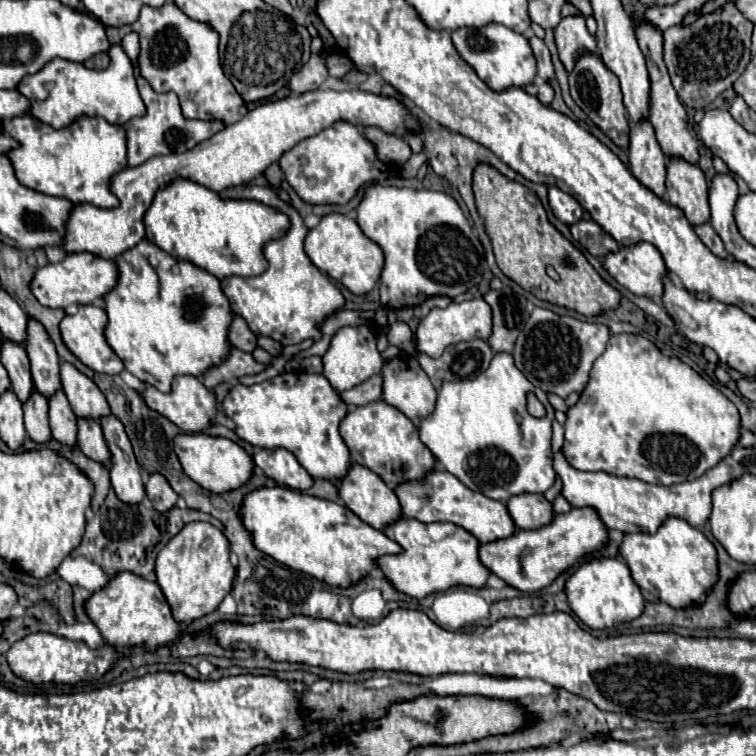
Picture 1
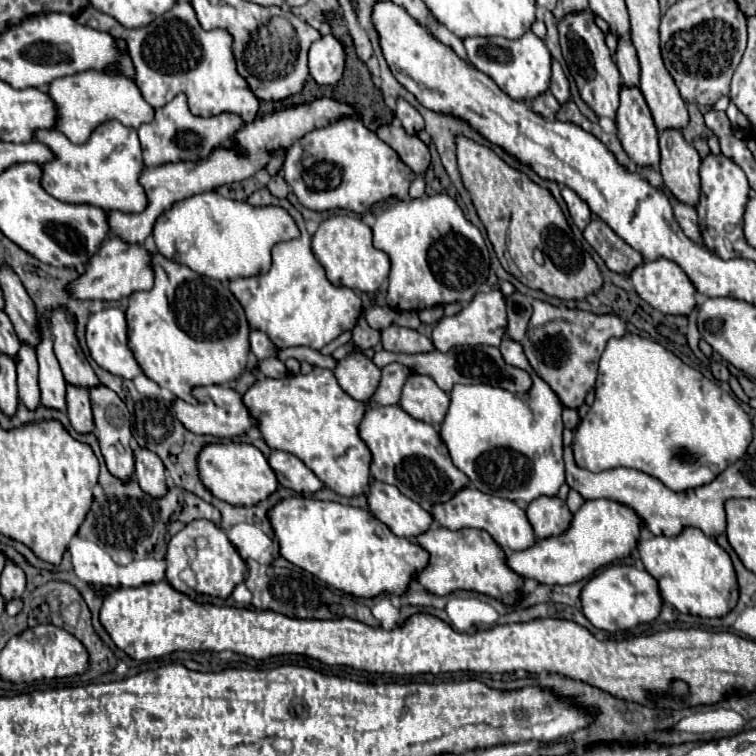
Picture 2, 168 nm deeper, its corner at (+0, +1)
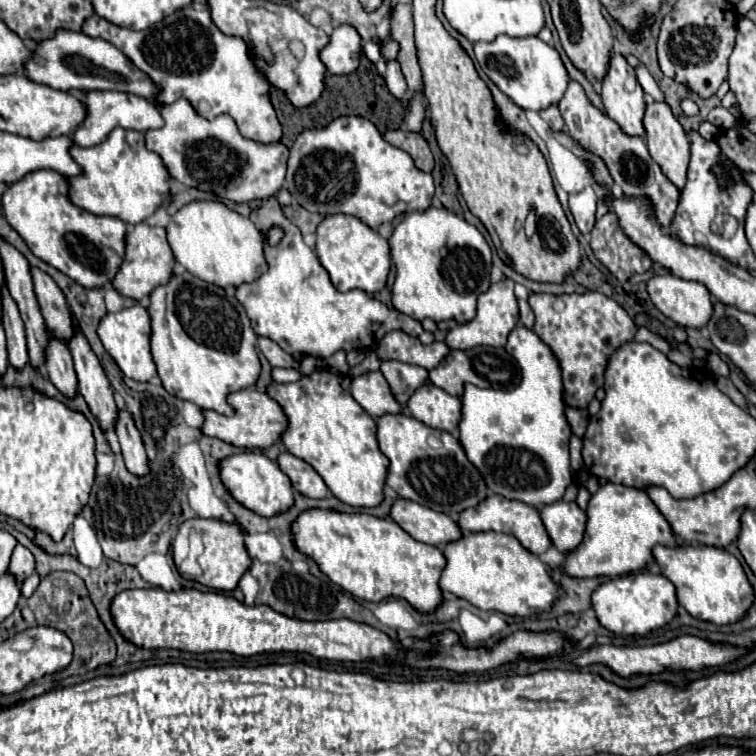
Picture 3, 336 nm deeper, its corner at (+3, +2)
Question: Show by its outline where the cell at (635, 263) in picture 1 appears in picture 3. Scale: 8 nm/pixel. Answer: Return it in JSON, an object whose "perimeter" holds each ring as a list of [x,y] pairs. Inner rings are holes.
{"perimeter":[[[654,275],[646,283],[646,291],[662,315],[684,327],[704,327],[712,315],[710,293],[698,281]]]}

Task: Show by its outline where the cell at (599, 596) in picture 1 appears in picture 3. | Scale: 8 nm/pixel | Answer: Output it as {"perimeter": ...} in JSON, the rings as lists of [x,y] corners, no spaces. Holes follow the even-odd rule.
{"perimeter":[[[638,571],[618,575],[598,585],[598,589],[592,593],[592,609],[600,625],[616,635],[646,635],[654,629],[664,627],[676,615],[678,601],[676,589],[666,577]]]}

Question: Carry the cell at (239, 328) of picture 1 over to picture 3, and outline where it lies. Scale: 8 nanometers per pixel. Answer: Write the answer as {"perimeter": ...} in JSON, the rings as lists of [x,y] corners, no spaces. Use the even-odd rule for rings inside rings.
{"perimeter":[[[260,337],[258,339],[258,349],[262,351],[262,355],[268,359],[268,363],[272,367],[298,367],[298,361],[288,355],[286,351],[282,351],[272,339],[266,339],[266,337]]]}

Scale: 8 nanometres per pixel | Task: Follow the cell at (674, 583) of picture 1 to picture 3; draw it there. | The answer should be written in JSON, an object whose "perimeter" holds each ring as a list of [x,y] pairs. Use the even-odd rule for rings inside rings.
{"perimeter":[[[656,545],[652,549],[654,561],[660,567],[660,573],[670,579],[676,587],[678,605],[684,607],[692,617],[710,621],[716,625],[736,623],[746,609],[752,605],[752,587],[744,575],[742,565],[726,549],[718,547],[694,547],[694,545]]]}

